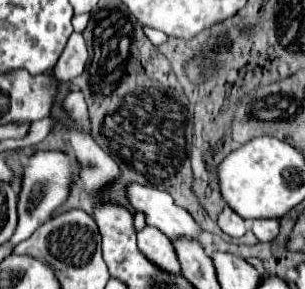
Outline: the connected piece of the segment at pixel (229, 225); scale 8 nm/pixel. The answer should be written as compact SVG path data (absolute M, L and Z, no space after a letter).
M224 206L224 210L220 212L220 216L218 216L218 226L220 226L226 234L230 234L230 236L234 236L234 238L244 236L244 232L248 230L246 220L242 220L230 206Z

